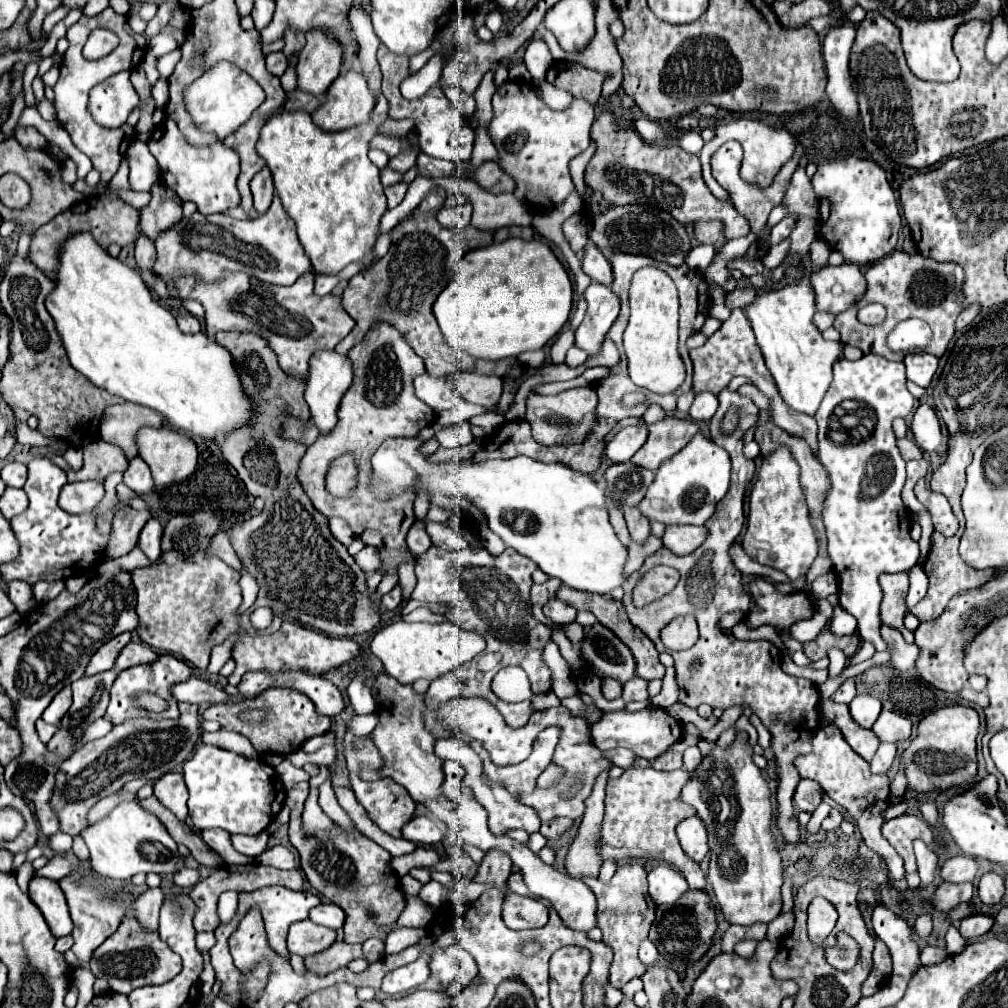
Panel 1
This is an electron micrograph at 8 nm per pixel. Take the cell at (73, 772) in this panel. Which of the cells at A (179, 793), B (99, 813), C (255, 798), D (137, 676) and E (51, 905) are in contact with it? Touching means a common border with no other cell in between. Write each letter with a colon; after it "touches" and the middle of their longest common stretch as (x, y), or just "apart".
A: touches (164, 774)
B: touches (97, 801)
C: touches (190, 753)
D: touches (133, 717)
E: apart

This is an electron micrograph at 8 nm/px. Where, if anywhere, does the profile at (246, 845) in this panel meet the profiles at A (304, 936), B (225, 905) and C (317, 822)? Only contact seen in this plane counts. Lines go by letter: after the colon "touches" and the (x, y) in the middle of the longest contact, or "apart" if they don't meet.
A: apart
B: apart
C: apart

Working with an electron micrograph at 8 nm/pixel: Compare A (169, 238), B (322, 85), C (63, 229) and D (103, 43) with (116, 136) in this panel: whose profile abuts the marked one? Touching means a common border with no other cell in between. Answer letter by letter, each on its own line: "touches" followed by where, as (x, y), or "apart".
A: apart
B: apart
C: touches (115, 172)
D: touches (88, 37)

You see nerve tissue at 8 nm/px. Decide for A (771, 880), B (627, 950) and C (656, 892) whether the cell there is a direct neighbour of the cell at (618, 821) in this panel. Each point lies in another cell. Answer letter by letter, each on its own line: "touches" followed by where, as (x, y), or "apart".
A: touches (683, 800)
B: touches (629, 861)
C: touches (677, 871)

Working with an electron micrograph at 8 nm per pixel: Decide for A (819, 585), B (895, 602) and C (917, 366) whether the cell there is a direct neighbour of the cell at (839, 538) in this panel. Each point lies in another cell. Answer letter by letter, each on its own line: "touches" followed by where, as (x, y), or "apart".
A: touches (837, 581)
B: touches (882, 593)
C: touches (905, 369)

